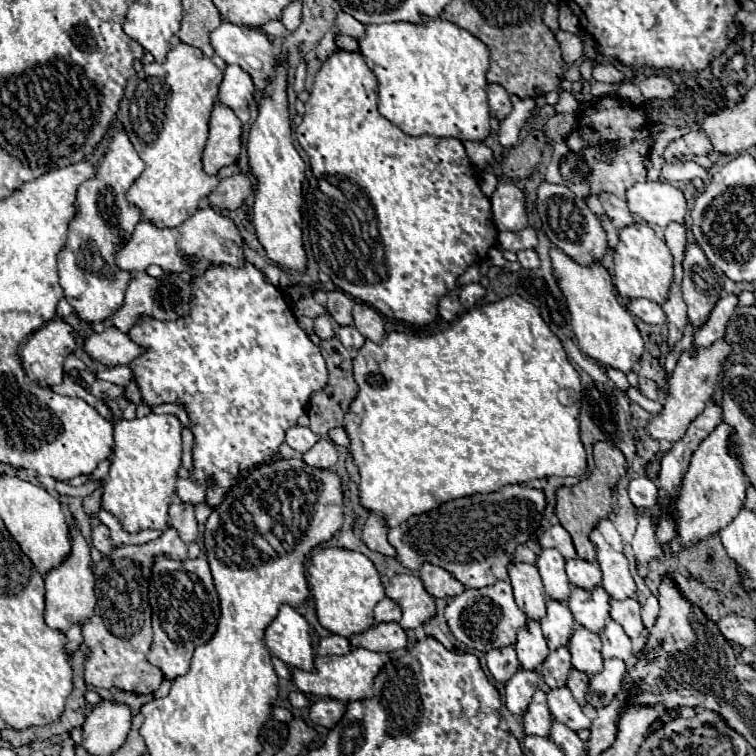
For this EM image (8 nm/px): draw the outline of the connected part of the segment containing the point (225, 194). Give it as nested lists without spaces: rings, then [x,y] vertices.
[[[238,173],[222,179],[218,187],[208,195],[208,201],[214,209],[238,209],[250,193],[252,181],[244,173]]]

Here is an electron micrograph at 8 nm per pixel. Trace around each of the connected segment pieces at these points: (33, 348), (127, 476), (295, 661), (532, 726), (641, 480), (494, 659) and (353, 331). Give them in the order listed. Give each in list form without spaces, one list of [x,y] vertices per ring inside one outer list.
[[[52,319],[28,337],[22,349],[22,369],[28,379],[40,385],[60,385],[64,359],[76,349],[74,329],[62,319]]]
[[[148,413],[136,419],[120,419],[114,425],[114,459],[110,475],[102,483],[102,507],[120,519],[128,533],[168,527],[168,507],[176,493],[182,459],[182,425],[176,415]]]
[[[282,605],[278,617],[266,629],[266,645],[270,653],[282,659],[288,667],[314,671],[312,639],[308,633],[308,623],[290,605]]]
[[[536,691],[522,721],[524,721],[524,729],[528,735],[542,735],[542,737],[550,735],[550,723],[554,721],[554,717],[550,715],[550,709],[546,707],[544,691]]]
[[[636,477],[630,481],[630,487],[628,487],[628,495],[632,499],[632,503],[640,509],[654,509],[656,507],[656,495],[658,495],[658,489],[654,485],[654,481],[650,481],[648,477]]]
[[[514,647],[488,651],[486,653],[486,665],[490,669],[490,675],[500,683],[508,683],[510,675],[514,675],[514,671],[518,671],[518,667],[520,667]]]
[[[348,325],[348,327],[340,327],[338,329],[338,339],[342,341],[342,345],[344,347],[348,347],[348,349],[360,349],[362,345],[364,345],[364,335],[354,327],[354,325]]]

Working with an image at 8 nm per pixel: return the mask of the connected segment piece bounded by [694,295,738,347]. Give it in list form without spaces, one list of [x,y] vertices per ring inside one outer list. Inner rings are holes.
[[[736,295],[722,297],[716,303],[716,307],[712,309],[708,321],[696,331],[696,335],[694,335],[694,347],[708,347],[714,341],[722,339],[724,331],[726,331],[726,323],[728,323],[730,315],[734,313],[736,305],[738,305],[738,297]]]

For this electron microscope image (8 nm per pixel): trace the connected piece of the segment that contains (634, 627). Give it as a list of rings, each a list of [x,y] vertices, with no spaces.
[[[610,599],[610,617],[622,625],[626,635],[630,639],[638,639],[646,633],[646,627],[642,625],[640,619],[640,603],[636,599],[626,599],[626,601],[616,601]]]

